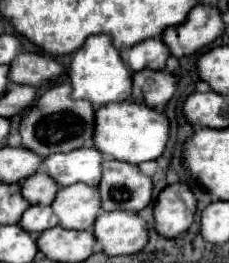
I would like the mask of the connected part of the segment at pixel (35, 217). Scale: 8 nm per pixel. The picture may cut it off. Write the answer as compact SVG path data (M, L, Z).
M29 206L21 216L21 228L25 228L29 234L39 234L45 228L57 226L57 216L53 216L49 206Z

